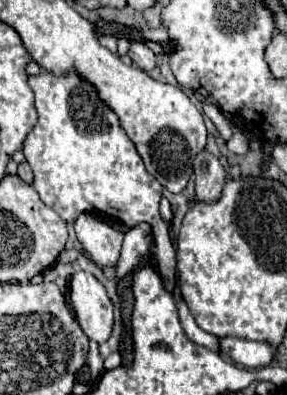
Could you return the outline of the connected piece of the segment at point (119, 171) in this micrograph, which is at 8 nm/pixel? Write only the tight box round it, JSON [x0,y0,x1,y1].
[23,72,175,292]

